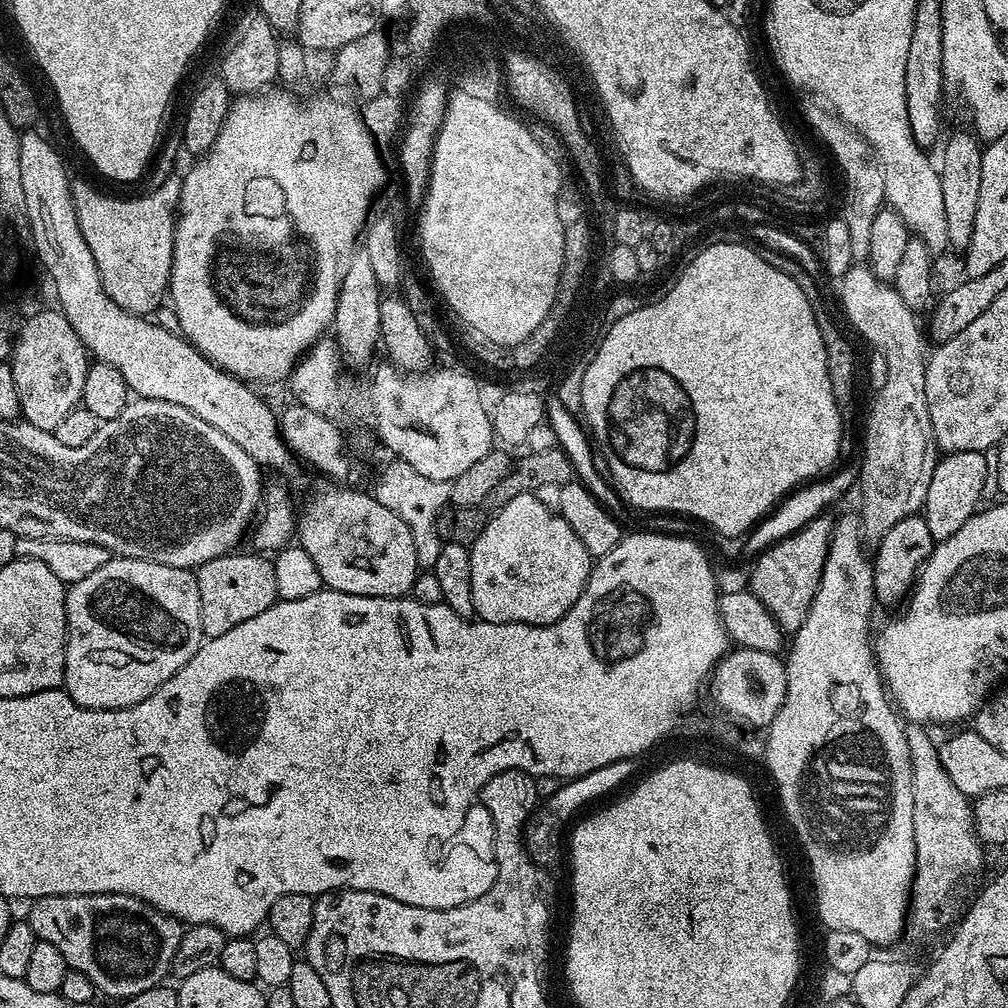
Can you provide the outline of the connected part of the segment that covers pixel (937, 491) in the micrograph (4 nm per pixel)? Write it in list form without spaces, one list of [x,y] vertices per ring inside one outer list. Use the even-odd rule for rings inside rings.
[[[949,452],[939,457],[922,509],[933,541],[950,538],[950,534],[958,534],[958,530],[966,526],[968,519],[975,516],[981,507],[980,499],[987,484],[990,484],[990,460],[985,453]]]

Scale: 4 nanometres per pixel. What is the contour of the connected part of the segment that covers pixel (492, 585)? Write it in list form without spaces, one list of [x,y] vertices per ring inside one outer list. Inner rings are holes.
[[[520,490],[512,496],[493,516],[487,517],[482,534],[478,534],[478,538],[470,546],[470,590],[474,598],[474,610],[479,619],[490,622],[491,624],[553,624],[558,622],[558,618],[562,618],[566,614],[566,610],[570,610],[570,606],[574,606],[574,602],[578,602],[578,598],[582,594],[582,590],[588,581],[588,575],[592,573],[594,558],[586,550],[586,546],[582,546],[582,538],[578,538],[578,534],[574,534],[574,530],[570,530],[570,526],[555,511],[552,512],[539,500],[539,495],[533,494],[528,490]]]

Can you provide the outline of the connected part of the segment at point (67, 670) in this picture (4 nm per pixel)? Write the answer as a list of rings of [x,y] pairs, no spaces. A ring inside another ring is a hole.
[[[109,558],[106,566],[102,566],[102,570],[94,570],[94,574],[90,574],[90,578],[82,578],[82,582],[71,585],[67,589],[64,601],[68,615],[68,640],[66,641],[66,662],[64,663],[62,688],[78,706],[89,708],[95,712],[129,708],[150,698],[150,694],[154,694],[154,690],[158,690],[162,686],[162,682],[166,682],[171,676],[178,674],[178,670],[182,670],[182,666],[186,666],[186,662],[190,662],[190,658],[194,658],[194,654],[206,639],[202,630],[202,598],[198,594],[196,573],[187,568],[175,568],[149,560]]]

